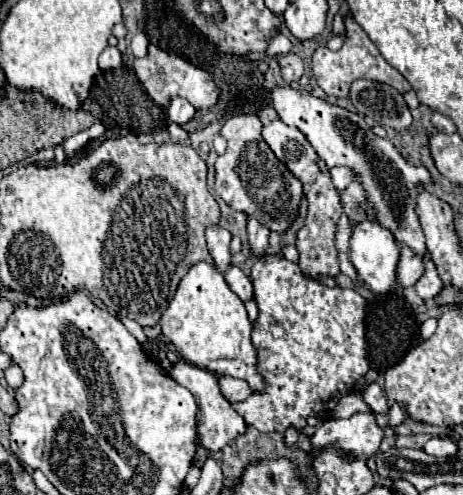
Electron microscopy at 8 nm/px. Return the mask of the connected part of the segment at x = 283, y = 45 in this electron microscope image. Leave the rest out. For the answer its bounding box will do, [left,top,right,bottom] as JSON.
[267,34,291,56]

